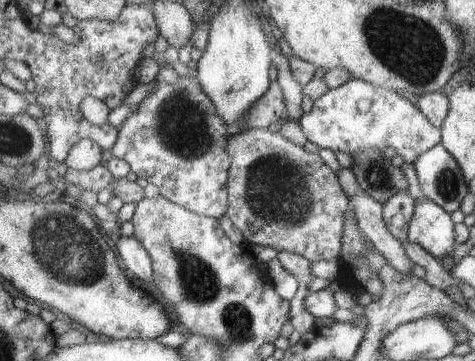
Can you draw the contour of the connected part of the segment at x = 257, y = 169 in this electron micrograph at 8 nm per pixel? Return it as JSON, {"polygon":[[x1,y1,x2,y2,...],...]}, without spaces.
{"polygon":[[252,128,231,134,226,151,232,160,228,217,244,235,245,241,269,247,278,253,287,251,300,254,313,263,336,262,344,249,344,230,352,204,340,185,340,178,318,153,309,153,305,147,292,143,280,132,273,133,267,128]]}

